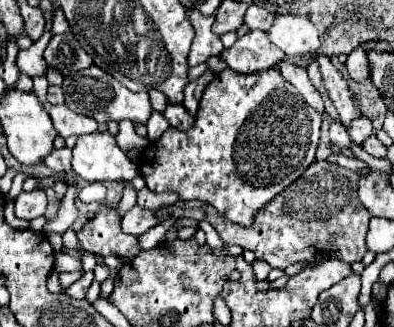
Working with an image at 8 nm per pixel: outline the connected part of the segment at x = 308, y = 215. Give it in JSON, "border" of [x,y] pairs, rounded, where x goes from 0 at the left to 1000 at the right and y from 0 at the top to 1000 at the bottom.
{"border":[[[797,492],[721,590],[645,657],[645,682],[614,694],[523,633],[523,676],[553,706],[569,749],[609,749],[675,798],[695,823],[726,823],[746,804],[843,786],[873,804],[919,798],[929,761],[929,706],[939,651],[909,609],[909,535],[838,492]]]}

